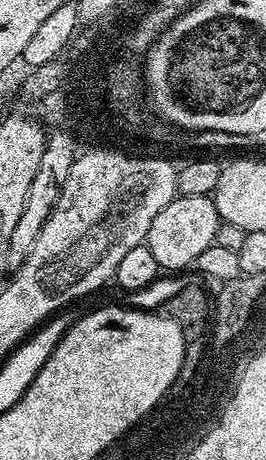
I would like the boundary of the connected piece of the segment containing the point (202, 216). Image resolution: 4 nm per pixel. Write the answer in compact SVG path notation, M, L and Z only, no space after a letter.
M212 196L200 197L174 197L159 215L151 223L151 231L147 238L147 244L151 255L155 255L155 263L159 263L165 271L185 271L185 268L192 266L198 259L199 254L207 251L217 240L217 228L222 228L221 216Z

